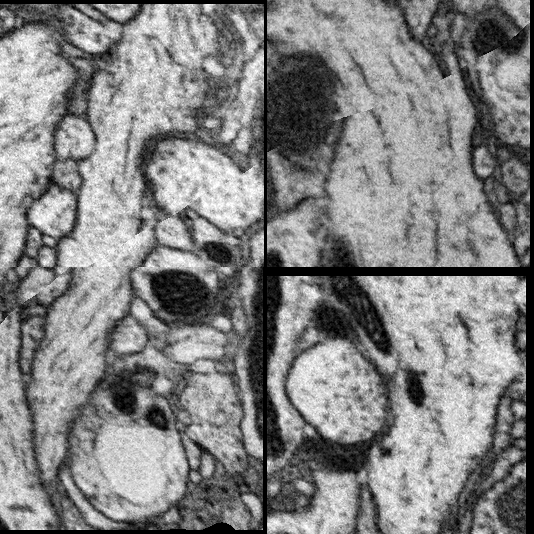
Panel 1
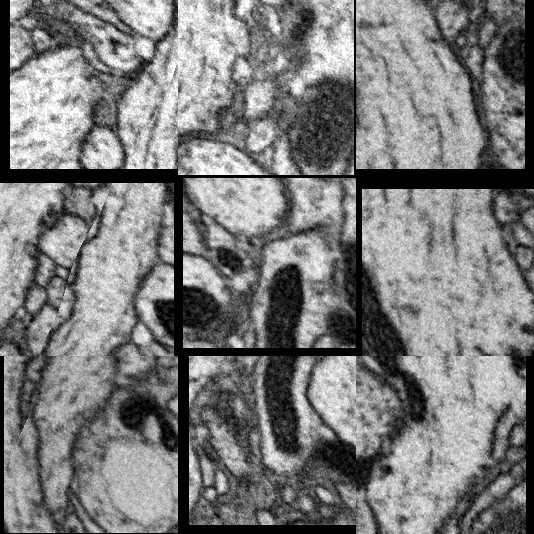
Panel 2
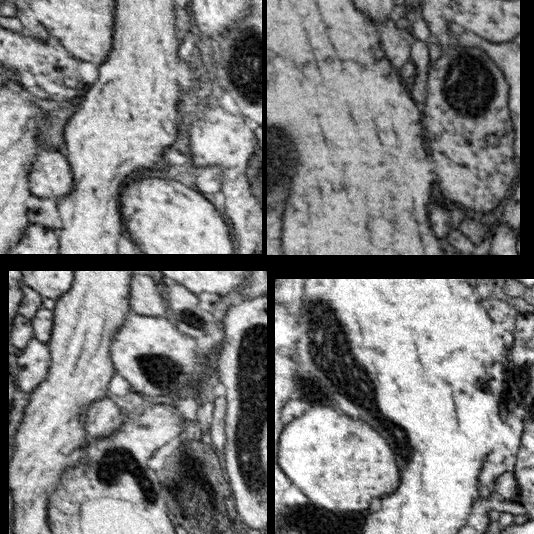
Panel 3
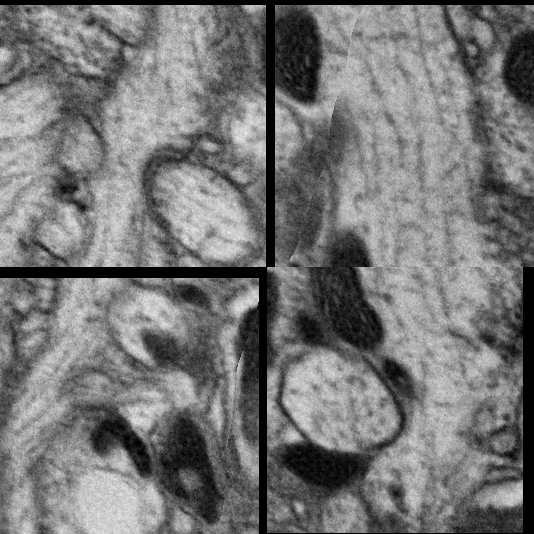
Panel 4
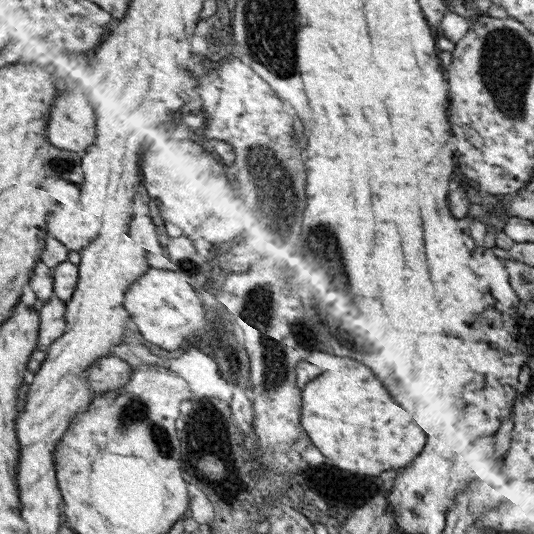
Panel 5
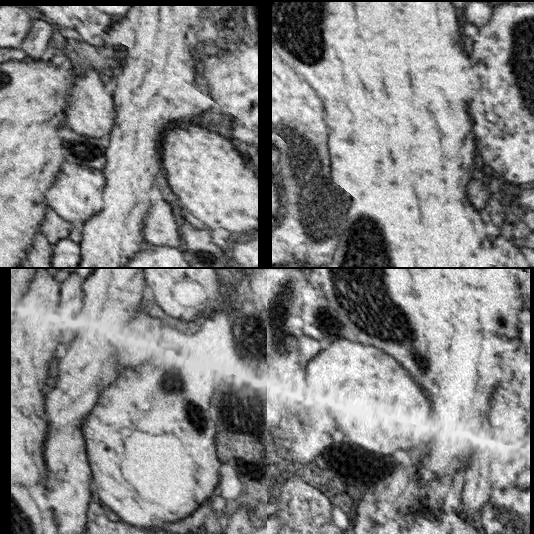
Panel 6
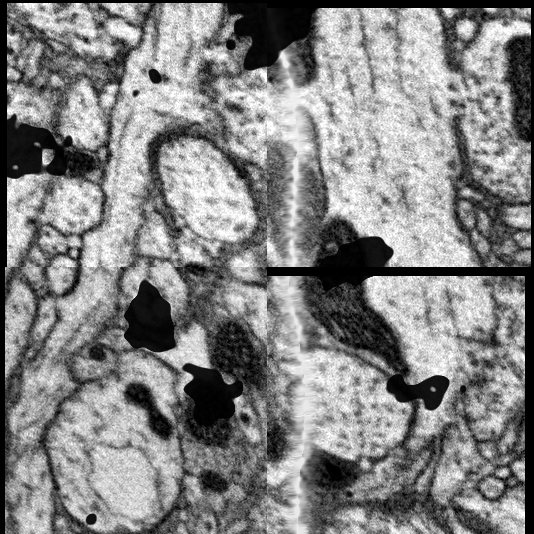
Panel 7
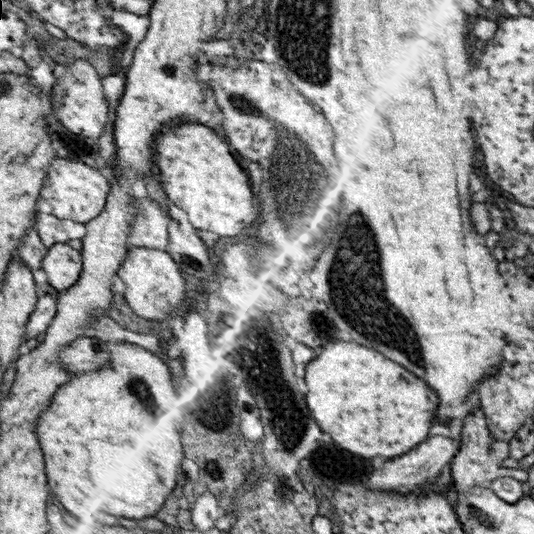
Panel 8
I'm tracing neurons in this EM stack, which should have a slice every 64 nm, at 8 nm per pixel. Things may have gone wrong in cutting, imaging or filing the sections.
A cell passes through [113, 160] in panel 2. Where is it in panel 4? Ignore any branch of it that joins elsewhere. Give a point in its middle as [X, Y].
[83, 151]

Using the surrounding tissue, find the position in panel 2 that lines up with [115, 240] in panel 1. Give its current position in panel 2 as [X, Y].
[142, 250]

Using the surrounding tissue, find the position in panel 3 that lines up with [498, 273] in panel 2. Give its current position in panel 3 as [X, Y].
[466, 310]

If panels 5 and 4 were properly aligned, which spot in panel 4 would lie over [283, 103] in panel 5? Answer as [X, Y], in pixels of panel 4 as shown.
[302, 128]

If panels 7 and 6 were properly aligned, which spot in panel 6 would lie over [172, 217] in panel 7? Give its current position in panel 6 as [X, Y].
[171, 201]

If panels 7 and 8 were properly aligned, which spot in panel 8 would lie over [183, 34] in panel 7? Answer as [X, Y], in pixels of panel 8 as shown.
[193, 29]

